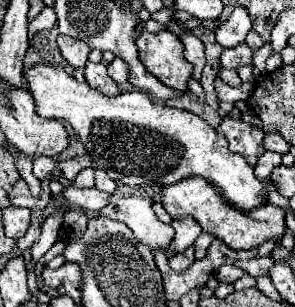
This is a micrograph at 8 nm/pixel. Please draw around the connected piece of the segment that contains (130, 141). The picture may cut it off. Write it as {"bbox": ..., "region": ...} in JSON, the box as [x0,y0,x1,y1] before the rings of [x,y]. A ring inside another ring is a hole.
{"bbox":[23,64,267,212],"region":[[[35,64],[23,70],[23,76],[27,80],[27,90],[35,100],[37,114],[41,118],[67,120],[77,130],[81,142],[85,144],[87,154],[93,160],[93,166],[105,170],[109,178],[113,178],[115,182],[121,182],[125,186],[145,186],[145,184],[167,186],[189,176],[203,176],[209,184],[213,184],[221,192],[221,196],[229,204],[233,204],[239,210],[247,212],[263,204],[261,192],[267,190],[265,184],[253,176],[253,168],[245,162],[245,158],[229,152],[227,140],[199,116],[185,110],[155,104],[145,92],[139,90],[123,92],[117,94],[115,98],[107,98],[99,90],[93,90],[87,82],[79,84],[63,68],[55,68],[49,64]]]}

